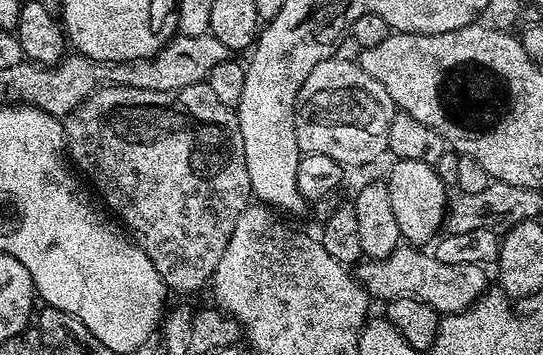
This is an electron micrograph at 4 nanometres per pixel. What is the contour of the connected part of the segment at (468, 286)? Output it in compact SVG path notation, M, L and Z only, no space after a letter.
M415 247L394 249L387 257L363 259L354 266L353 276L368 298L375 297L380 303L395 297L416 297L433 307L440 315L465 311L477 298L482 297L489 288L486 268L473 263L441 263L434 255Z

